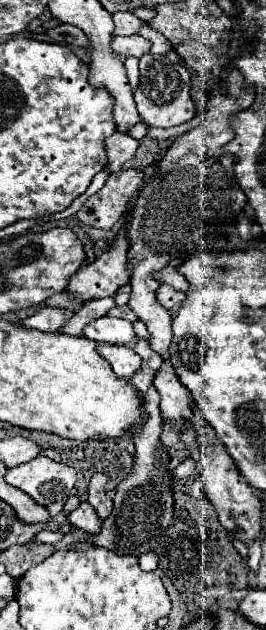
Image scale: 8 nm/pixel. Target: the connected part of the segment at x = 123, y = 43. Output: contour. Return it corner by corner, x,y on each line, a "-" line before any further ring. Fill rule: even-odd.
133,34
133,36
117,36
113,38
113,50
127,58
127,56
135,56
135,58
141,58
143,54
147,54
151,48
151,42
145,40
143,36
139,34

